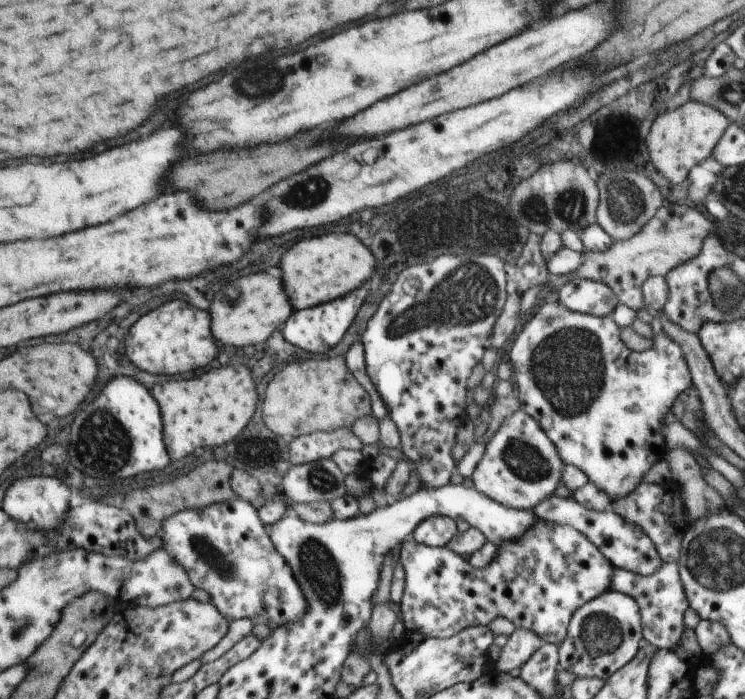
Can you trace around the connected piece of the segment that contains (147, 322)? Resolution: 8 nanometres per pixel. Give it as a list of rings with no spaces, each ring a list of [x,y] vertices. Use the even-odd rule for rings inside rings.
[[[173,300],[157,308],[155,312],[149,312],[131,328],[127,336],[127,354],[134,365],[137,364],[141,370],[147,370],[151,374],[187,376],[191,372],[203,370],[219,354],[211,324],[213,322],[211,322],[209,312],[193,308],[191,304],[183,300]],[[165,314],[171,314],[171,322],[167,324],[165,324]]]

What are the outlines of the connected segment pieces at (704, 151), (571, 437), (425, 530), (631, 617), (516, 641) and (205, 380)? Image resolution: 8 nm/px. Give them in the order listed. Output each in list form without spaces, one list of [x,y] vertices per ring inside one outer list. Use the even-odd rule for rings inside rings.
[[[688,100],[674,110],[657,115],[644,138],[653,168],[669,182],[683,182],[689,168],[699,164],[703,158],[711,156],[727,126],[727,117],[709,104]]]
[[[558,301],[547,302],[537,308],[537,312],[530,316],[530,320],[523,325],[513,344],[509,350],[509,364],[511,368],[512,381],[515,384],[514,397],[520,404],[520,410],[529,412],[529,416],[533,416],[533,420],[541,420],[541,428],[545,428],[545,432],[549,432],[549,436],[553,436],[553,444],[557,444],[557,448],[561,448],[561,462],[565,465],[575,466],[585,476],[588,482],[593,486],[597,486],[595,490],[601,490],[603,494],[607,494],[611,502],[624,499],[625,496],[631,494],[638,486],[637,482],[641,480],[641,476],[649,470],[649,466],[657,460],[663,458],[667,445],[665,438],[661,434],[663,428],[663,416],[665,412],[671,408],[671,404],[675,402],[675,398],[685,392],[691,386],[689,378],[689,370],[685,366],[685,357],[683,350],[672,338],[665,336],[663,331],[652,336],[653,344],[648,350],[637,352],[637,348],[629,348],[629,344],[625,344],[625,340],[621,340],[621,328],[613,322],[613,318],[609,315],[603,317],[593,316],[581,312],[573,312],[565,306],[561,306]]]
[[[434,516],[421,520],[413,532],[413,540],[428,547],[444,547],[456,534],[455,522],[447,516]]]
[[[609,588],[595,599],[580,606],[568,624],[568,634],[559,644],[558,669],[571,672],[575,678],[599,677],[607,680],[613,672],[625,666],[640,647],[642,640],[637,603],[626,594]]]
[[[514,628],[507,637],[507,642],[499,650],[494,669],[509,673],[520,666],[542,645],[543,641],[531,630]]]
[[[223,366],[199,378],[169,380],[165,384],[157,384],[153,396],[161,404],[165,444],[171,460],[175,462],[177,458],[187,458],[197,448],[215,448],[235,440],[251,422],[259,404],[257,386],[247,366]]]

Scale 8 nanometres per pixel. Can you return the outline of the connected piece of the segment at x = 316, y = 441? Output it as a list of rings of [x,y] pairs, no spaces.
[[[338,428],[332,431],[317,431],[298,436],[290,443],[292,466],[330,458],[340,449],[361,450],[362,444],[351,429]]]

